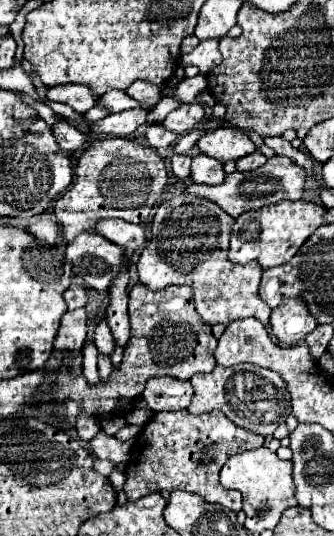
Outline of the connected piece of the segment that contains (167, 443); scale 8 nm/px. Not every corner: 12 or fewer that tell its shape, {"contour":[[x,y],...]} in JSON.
{"contour":[[162,411],[126,463],[128,501],[190,491],[242,509],[218,481],[264,437],[224,413]]}

